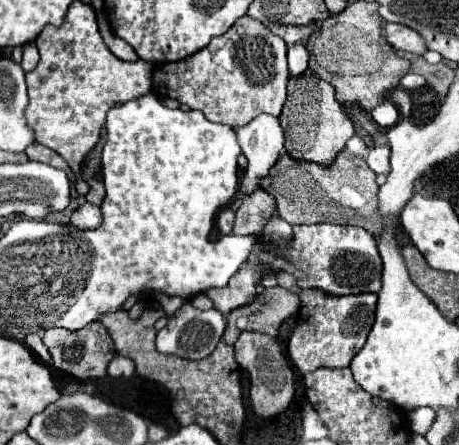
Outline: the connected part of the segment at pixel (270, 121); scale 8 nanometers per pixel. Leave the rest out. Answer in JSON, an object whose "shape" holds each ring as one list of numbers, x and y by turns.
{"shape":[[260,114,248,126,236,128,242,154,248,158,242,186,246,194,258,190,258,178,266,176,278,156,284,152,284,130,278,116]]}

